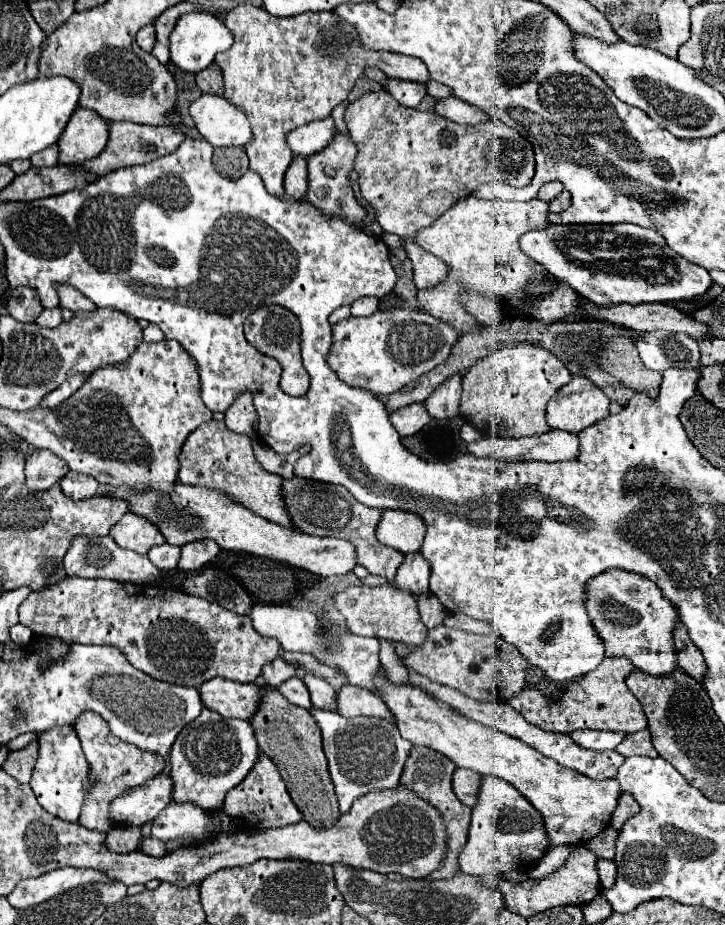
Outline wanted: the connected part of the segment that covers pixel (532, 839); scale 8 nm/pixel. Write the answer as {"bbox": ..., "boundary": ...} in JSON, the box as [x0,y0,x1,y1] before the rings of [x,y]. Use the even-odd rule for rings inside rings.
{"bbox":[459,776,547,876],"boundary":[[[483,776],[477,804],[471,816],[469,840],[459,856],[459,866],[469,876],[481,876],[489,872],[515,872],[519,868],[531,868],[547,852],[547,834],[541,814],[513,788],[513,784],[497,778]]]}

